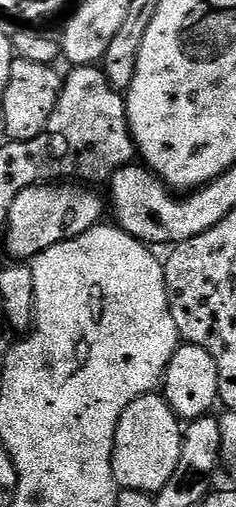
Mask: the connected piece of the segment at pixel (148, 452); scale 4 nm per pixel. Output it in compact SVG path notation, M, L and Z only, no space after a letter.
M163 394L143 395L130 401L114 433L112 468L116 486L126 491L160 491L162 485L166 485L166 481L174 477L174 469L178 469L183 440L182 421L164 400Z

